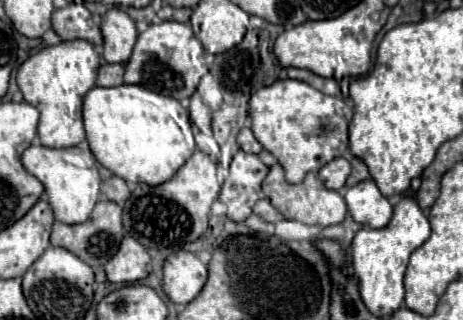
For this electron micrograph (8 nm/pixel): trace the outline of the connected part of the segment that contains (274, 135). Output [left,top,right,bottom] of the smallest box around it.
[250,79,354,183]

